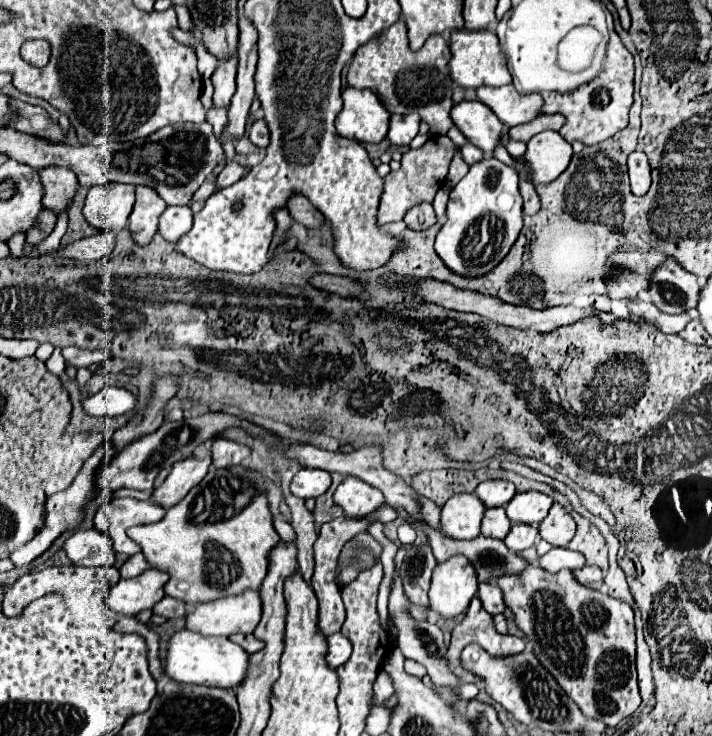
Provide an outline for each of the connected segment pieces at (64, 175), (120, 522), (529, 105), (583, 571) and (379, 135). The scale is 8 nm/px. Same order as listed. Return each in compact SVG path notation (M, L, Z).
M48 166L40 172L42 186L44 186L44 200L42 204L52 210L56 216L62 214L66 208L72 206L72 200L78 190L78 180L72 172L58 166Z
M114 498L104 504L96 514L96 528L108 534L116 553L138 554L140 546L126 536L126 530L136 524L152 524L162 520L166 510L156 502L140 502L136 498Z
M506 84L500 88L480 86L480 90L476 90L476 96L482 104L492 108L492 112L506 126L518 126L530 122L532 118L538 116L542 108L540 94L518 94L514 84Z
M584 566L580 570L574 570L572 574L586 588L600 590L600 586L602 586L602 570L598 566Z
M346 88L344 108L336 118L336 128L344 138L358 142L382 142L388 134L390 112L370 90Z

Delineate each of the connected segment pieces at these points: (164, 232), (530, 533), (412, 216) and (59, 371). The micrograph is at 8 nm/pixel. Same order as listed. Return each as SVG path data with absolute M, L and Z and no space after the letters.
M168 206L160 216L158 234L168 242L178 242L192 228L192 210L190 206Z
M512 524L508 536L504 538L504 544L512 552L522 552L530 546L534 546L538 540L538 526L532 524Z
M420 204L408 210L408 214L404 216L404 224L412 230L426 230L432 224L436 224L436 214L432 210L432 204Z
M55 347L51 357L45 362L47 369L61 377L65 373L65 360L61 354L61 347Z

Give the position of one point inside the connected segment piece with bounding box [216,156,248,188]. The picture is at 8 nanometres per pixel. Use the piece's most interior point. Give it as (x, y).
(232, 172)

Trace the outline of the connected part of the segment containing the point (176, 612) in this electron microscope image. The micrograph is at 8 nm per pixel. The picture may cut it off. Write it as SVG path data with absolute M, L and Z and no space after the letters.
M164 596L156 606L154 606L154 614L160 614L160 616L166 616L166 618L182 618L186 614L186 604L176 600L176 598L170 598L170 596Z

